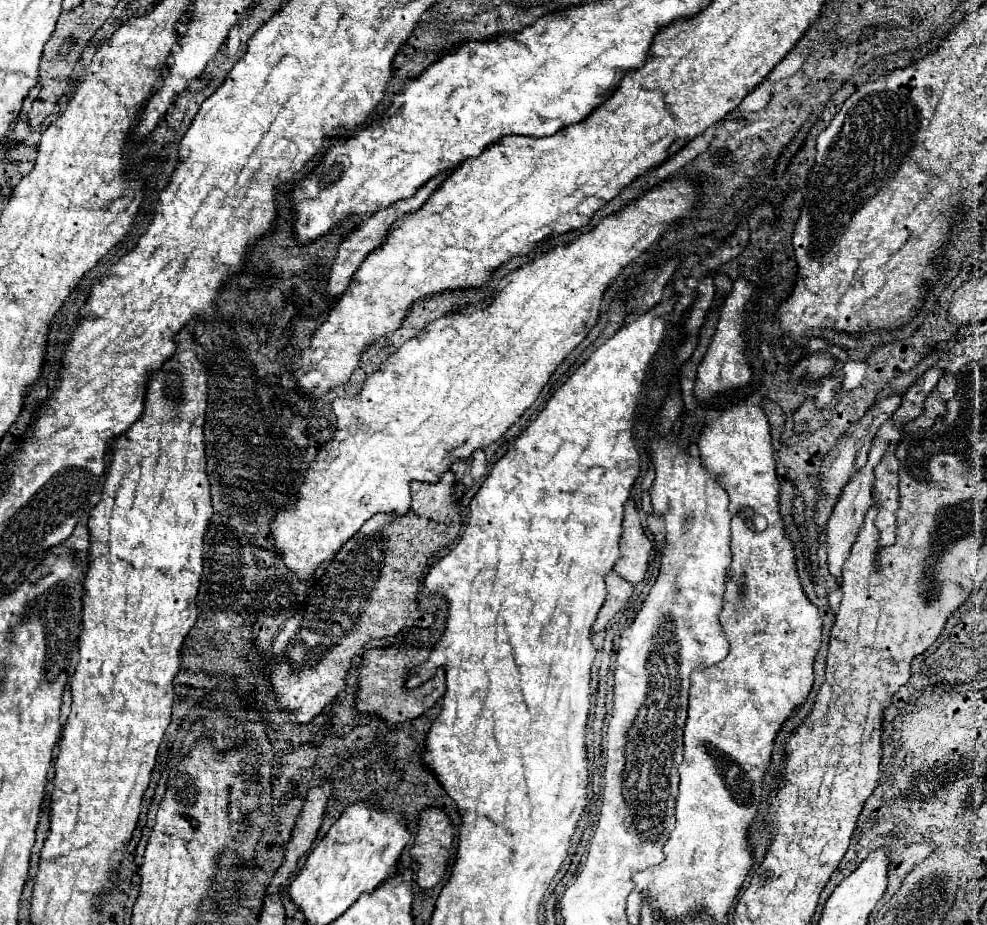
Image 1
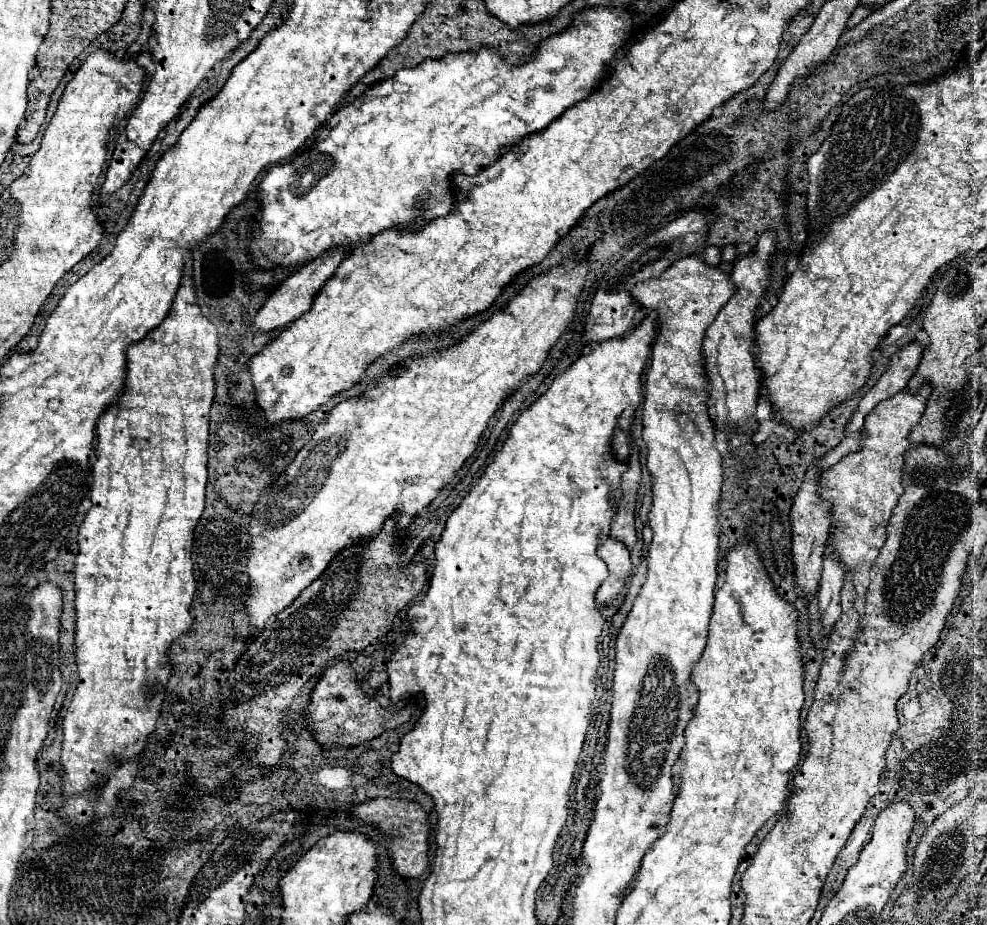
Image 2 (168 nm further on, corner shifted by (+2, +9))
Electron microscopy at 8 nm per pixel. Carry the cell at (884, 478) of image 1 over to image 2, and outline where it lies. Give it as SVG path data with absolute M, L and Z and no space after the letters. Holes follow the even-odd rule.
M921 387L917 395L909 395L901 391L887 399L885 403L877 405L875 411L865 421L867 439L863 447L843 457L837 465L829 467L823 473L821 495L831 501L831 521L833 525L841 527L841 533L835 537L835 547L839 557L847 569L853 571L853 585L857 589L857 603L865 603L865 591L869 587L869 569L871 563L877 559L879 549L887 537L887 525L891 511L897 499L903 495L901 485L901 471L903 471L903 453L909 449L907 435L911 427L917 425L925 411L925 403L929 399L929 387Z

